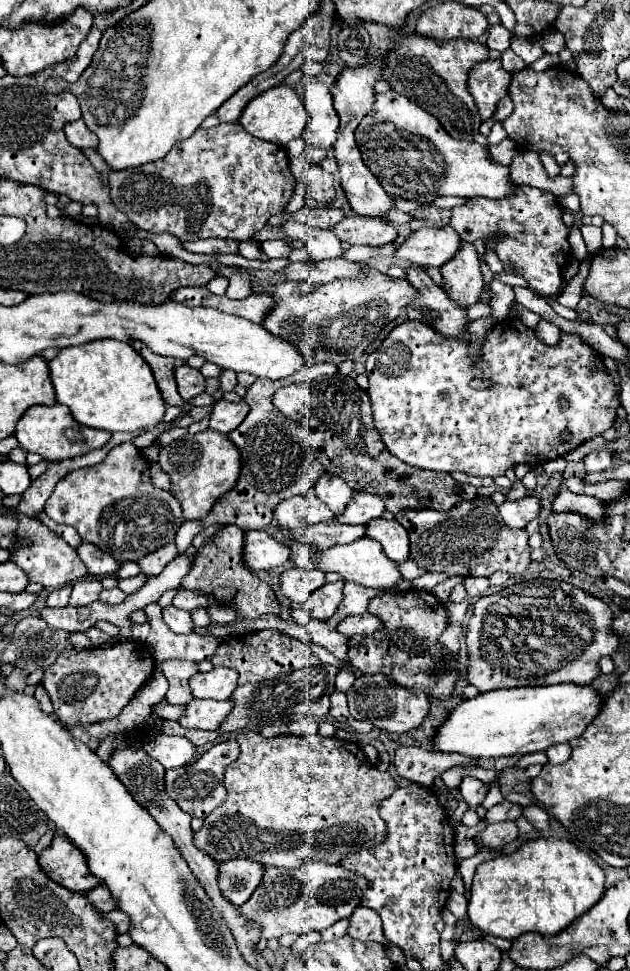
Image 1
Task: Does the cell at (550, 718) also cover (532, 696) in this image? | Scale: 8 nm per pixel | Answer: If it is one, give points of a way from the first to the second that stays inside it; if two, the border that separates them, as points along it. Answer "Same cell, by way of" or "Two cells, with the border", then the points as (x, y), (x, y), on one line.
Same cell, by way of (538, 708)

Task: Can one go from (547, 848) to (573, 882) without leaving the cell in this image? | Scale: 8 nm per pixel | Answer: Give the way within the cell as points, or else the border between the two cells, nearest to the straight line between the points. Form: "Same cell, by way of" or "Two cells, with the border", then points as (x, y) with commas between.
Same cell, by way of (556, 867)

